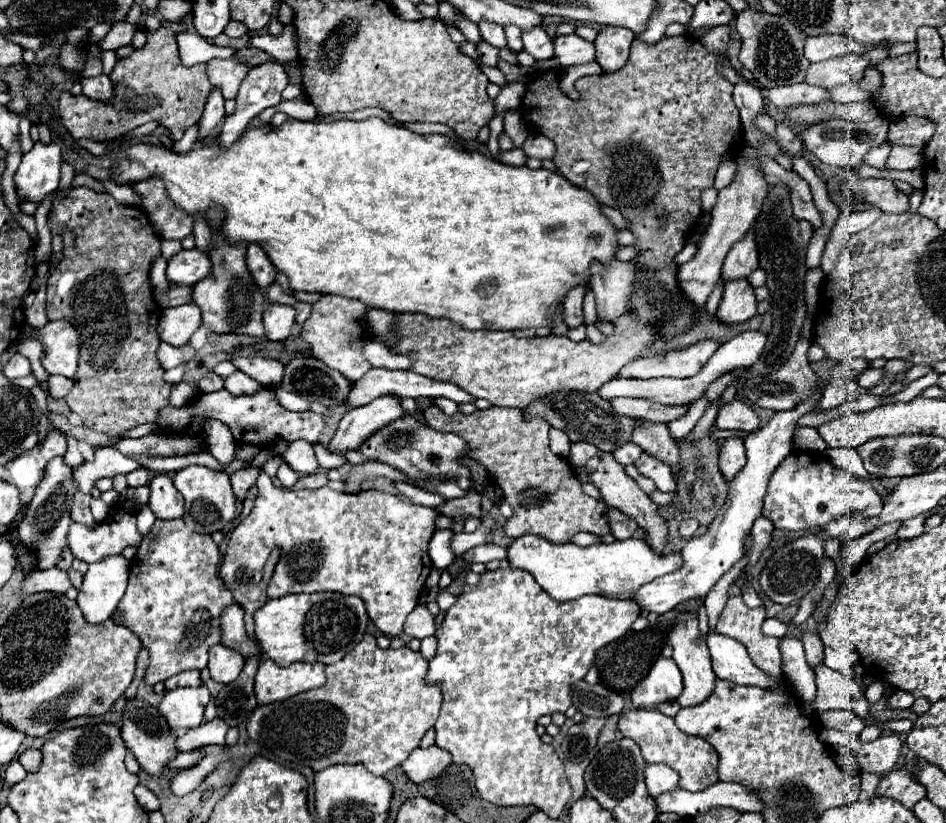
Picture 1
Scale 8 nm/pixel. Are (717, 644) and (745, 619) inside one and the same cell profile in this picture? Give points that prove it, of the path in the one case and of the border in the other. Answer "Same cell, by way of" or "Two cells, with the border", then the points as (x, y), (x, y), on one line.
Two cells, with the border (716, 632), (735, 639), (737, 642), (742, 642), (757, 670), (763, 671), (763, 674), (768, 675), (775, 682)

